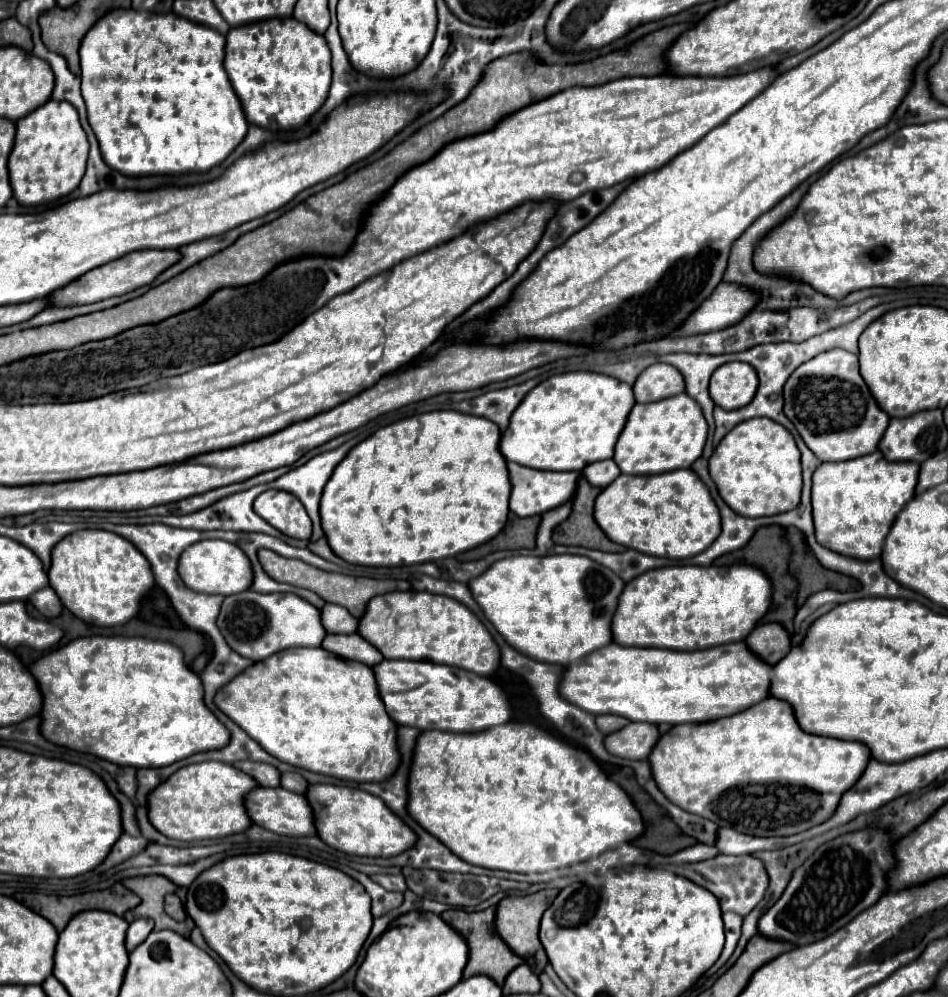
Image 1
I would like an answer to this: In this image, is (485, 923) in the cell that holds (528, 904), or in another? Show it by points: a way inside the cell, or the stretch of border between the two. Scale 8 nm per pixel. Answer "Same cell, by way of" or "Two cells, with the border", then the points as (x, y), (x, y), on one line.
Two cells, with the border (496, 907), (495, 923), (497, 931), (501, 939), (519, 957), (522, 957), (523, 961)

